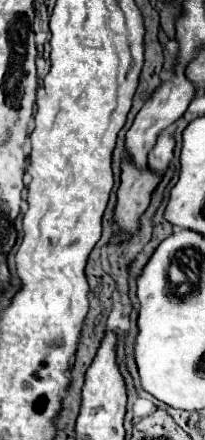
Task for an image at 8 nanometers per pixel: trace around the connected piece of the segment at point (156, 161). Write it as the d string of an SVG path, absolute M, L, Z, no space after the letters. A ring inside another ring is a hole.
M171 129L161 131L159 137L157 137L155 147L151 149L151 153L149 153L149 157L147 157L149 169L151 169L153 173L159 173L159 175L163 177L165 171L167 171L167 165L169 165L169 161L171 161L171 157L173 157L173 149L175 149L175 141L173 141L173 137L171 137Z

